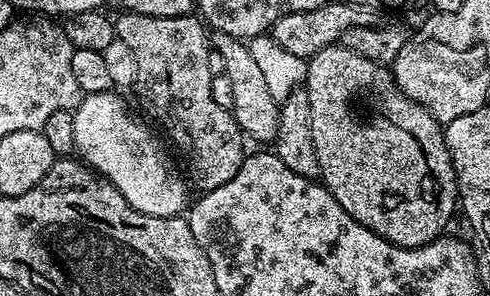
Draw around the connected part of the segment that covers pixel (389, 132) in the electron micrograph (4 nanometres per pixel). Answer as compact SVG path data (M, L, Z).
M341 43L330 44L324 50L309 57L304 87L308 94L308 102L312 106L312 142L316 142L316 158L320 162L320 180L336 198L336 202L340 202L340 206L344 206L344 210L348 210L348 214L352 214L352 218L356 218L356 222L360 222L365 228L388 241L389 244L395 244L401 248L419 248L432 243L443 235L449 229L446 227L449 226L454 212L456 216L456 209L460 204L458 179L450 151L446 145L446 134L443 125L439 124L428 109L406 97L398 87L391 69L385 64L372 62L372 58L363 58L361 54L356 54L356 50L342 47Z

